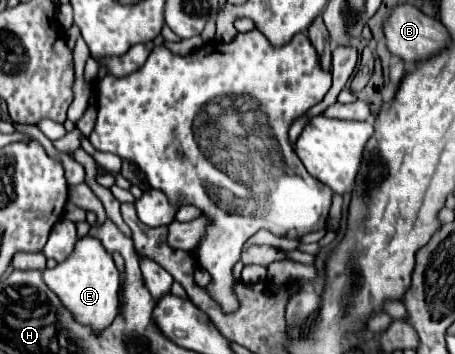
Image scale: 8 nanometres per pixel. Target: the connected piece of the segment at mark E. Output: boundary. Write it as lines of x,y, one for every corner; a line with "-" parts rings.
80,238
70,258
60,262
52,270
44,270
44,282
48,288
58,294
62,304
70,308
84,324
90,324
94,330
102,330
112,324
118,314
118,290
120,290
120,272
106,248
96,238

